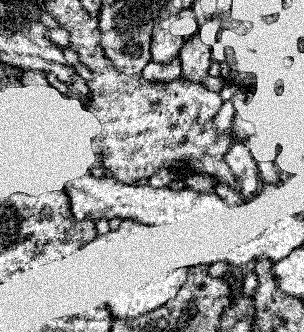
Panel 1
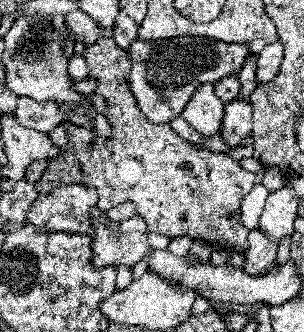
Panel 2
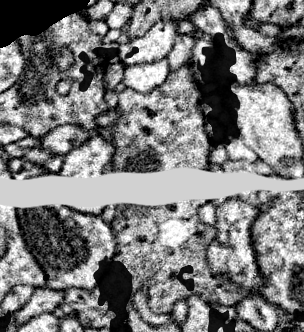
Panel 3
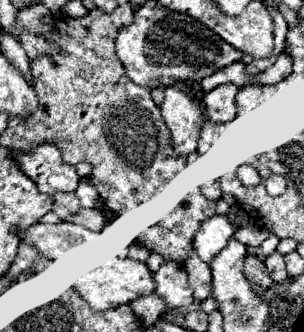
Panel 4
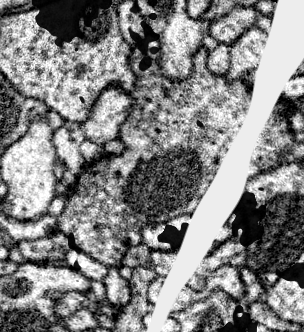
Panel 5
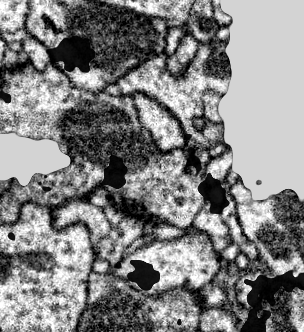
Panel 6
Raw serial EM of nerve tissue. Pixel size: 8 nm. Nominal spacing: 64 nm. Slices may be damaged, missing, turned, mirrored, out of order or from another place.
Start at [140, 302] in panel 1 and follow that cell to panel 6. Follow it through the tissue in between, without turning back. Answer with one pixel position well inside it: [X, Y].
[190, 262]

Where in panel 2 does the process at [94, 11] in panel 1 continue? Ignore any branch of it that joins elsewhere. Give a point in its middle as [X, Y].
[125, 30]

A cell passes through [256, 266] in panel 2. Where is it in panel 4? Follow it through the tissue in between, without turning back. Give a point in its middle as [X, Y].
[198, 273]

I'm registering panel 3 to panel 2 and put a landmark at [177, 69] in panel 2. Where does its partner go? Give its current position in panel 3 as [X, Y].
[61, 235]

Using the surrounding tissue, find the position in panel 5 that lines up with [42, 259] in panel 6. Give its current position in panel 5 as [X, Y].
[81, 71]

